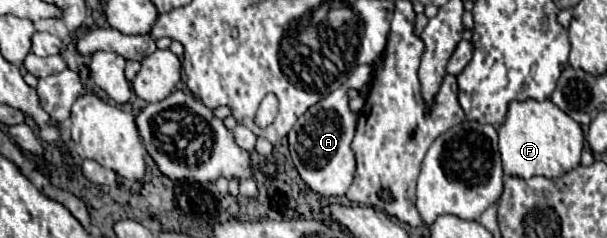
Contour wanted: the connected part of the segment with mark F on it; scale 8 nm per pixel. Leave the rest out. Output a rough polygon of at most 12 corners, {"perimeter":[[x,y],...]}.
{"perimeter":[[552,101],[510,103],[506,175],[556,179],[580,165],[582,127]]}

